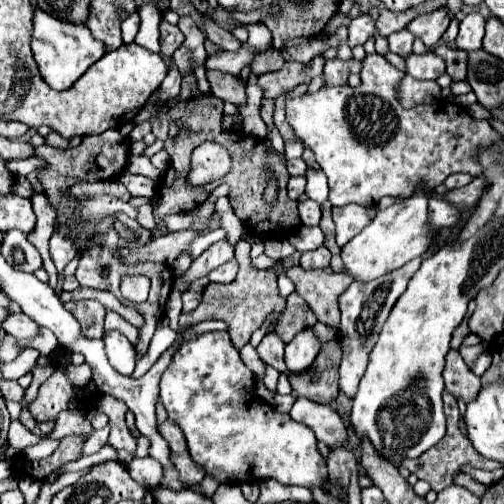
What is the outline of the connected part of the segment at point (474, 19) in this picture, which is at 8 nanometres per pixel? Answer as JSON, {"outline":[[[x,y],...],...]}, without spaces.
{"outline":[[[469,13],[459,23],[455,44],[460,50],[475,51],[481,49],[483,35],[485,35],[485,19],[479,13]]]}

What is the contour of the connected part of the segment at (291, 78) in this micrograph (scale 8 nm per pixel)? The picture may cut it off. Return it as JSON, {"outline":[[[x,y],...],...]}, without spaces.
{"outline":[[[317,55],[309,65],[297,62],[285,62],[279,71],[263,74],[258,77],[257,83],[263,89],[264,98],[275,100],[282,93],[294,89],[299,83],[309,83],[315,75],[323,71],[325,57]]]}

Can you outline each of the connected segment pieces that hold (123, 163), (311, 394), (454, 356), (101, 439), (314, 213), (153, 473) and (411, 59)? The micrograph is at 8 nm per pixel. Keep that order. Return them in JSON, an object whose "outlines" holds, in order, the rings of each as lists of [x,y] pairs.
{"outlines":[[[[107,129],[99,135],[87,135],[83,137],[83,143],[79,147],[73,149],[55,149],[55,147],[37,147],[35,155],[45,159],[51,167],[49,169],[41,169],[39,179],[43,181],[45,193],[51,197],[53,205],[57,207],[57,223],[73,223],[71,211],[75,205],[75,199],[65,199],[61,197],[61,191],[73,183],[69,183],[67,177],[81,177],[85,181],[101,181],[101,179],[111,179],[111,177],[119,177],[125,167],[127,167],[127,159],[129,159],[129,141],[125,137],[119,135],[117,129]]],[[[331,341],[321,349],[317,361],[305,375],[289,375],[293,395],[307,397],[317,403],[333,401],[337,397],[339,363],[341,363],[341,345],[339,341]]],[[[459,351],[447,353],[447,365],[443,371],[443,379],[445,379],[445,389],[457,401],[463,401],[463,403],[471,403],[481,389],[479,377],[467,369]]],[[[109,424],[105,428],[94,430],[83,446],[82,457],[98,452],[107,443],[109,432]]],[[[305,199],[303,203],[297,205],[297,211],[299,211],[299,219],[303,225],[319,225],[319,219],[321,219],[319,203]]],[[[133,457],[133,461],[127,465],[127,471],[139,485],[147,489],[155,489],[163,477],[163,467],[161,463],[153,461],[153,457],[145,457],[145,459]]],[[[433,51],[421,55],[411,53],[409,57],[405,57],[405,67],[407,75],[411,75],[413,79],[437,79],[445,73],[445,61]]]]}

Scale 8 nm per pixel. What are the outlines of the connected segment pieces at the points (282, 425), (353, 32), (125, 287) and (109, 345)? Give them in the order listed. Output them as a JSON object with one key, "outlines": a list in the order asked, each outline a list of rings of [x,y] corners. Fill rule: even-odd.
{"outlines":[[[[227,331],[201,333],[183,343],[173,355],[169,367],[161,377],[161,403],[169,413],[169,421],[181,427],[191,459],[205,469],[217,483],[247,483],[275,479],[283,485],[319,487],[327,485],[327,463],[317,449],[317,439],[309,427],[297,423],[287,413],[275,411],[265,399],[255,393],[255,375],[241,361],[239,351],[231,343]]],[[[361,15],[357,19],[353,19],[349,23],[349,37],[347,37],[347,45],[355,47],[355,45],[363,45],[367,41],[369,35],[375,33],[375,23],[369,15]]],[[[131,275],[131,277],[121,279],[121,295],[125,299],[135,299],[131,300],[135,302],[147,299],[149,290],[149,279],[143,277],[143,275]]],[[[109,333],[105,339],[105,351],[111,361],[111,365],[121,373],[121,375],[131,375],[135,371],[137,355],[133,351],[133,345],[125,339],[121,333]]]]}

